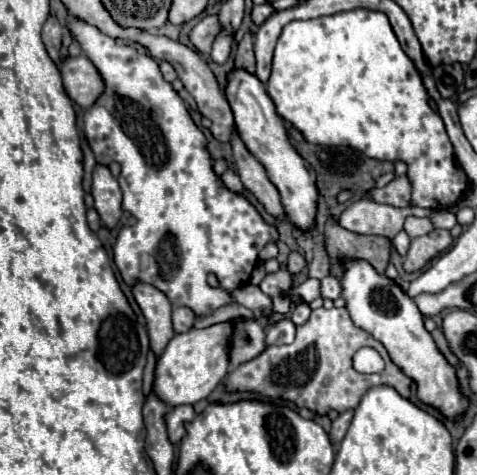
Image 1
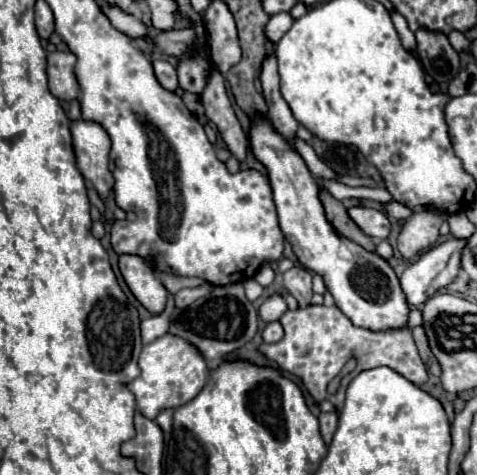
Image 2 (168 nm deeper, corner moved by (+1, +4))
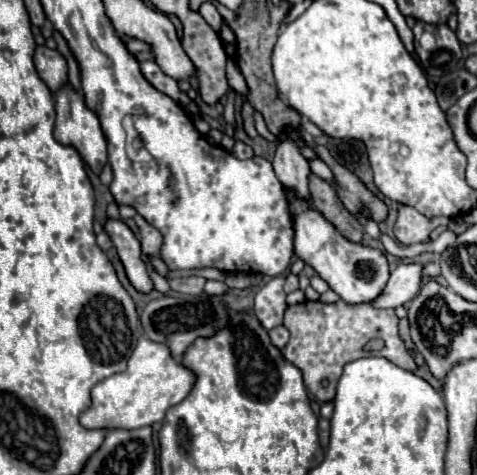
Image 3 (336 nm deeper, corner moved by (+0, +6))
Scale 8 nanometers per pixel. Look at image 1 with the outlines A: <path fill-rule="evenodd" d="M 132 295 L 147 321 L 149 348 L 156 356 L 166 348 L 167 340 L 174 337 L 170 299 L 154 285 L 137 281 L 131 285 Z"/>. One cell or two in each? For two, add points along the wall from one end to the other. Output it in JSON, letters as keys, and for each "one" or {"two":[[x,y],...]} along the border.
{"A":"one"}

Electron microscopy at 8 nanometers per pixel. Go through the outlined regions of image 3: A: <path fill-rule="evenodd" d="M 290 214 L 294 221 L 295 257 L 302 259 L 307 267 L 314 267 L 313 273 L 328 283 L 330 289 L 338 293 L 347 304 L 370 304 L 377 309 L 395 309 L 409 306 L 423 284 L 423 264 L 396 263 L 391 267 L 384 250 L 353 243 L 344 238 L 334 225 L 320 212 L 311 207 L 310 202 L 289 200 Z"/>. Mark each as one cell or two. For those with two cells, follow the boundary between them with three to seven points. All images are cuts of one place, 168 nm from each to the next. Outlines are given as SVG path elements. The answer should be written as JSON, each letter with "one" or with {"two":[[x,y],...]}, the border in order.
{"A":{"two":[[392,267],[384,287],[370,303]]}}

